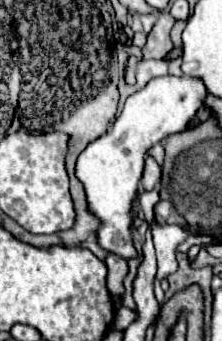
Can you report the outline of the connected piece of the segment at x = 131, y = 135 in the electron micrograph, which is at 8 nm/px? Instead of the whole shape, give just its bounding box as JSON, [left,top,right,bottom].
[76,77,206,259]

